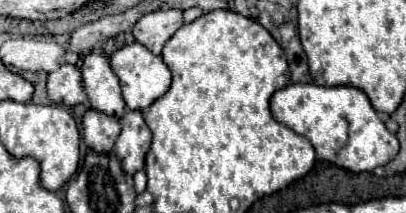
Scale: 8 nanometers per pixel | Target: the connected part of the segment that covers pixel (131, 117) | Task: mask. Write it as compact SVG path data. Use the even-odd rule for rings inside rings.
M127 110L121 116L121 136L115 144L115 156L119 158L123 170L135 174L145 166L145 154L151 146L151 130L147 130L145 118L139 110Z

